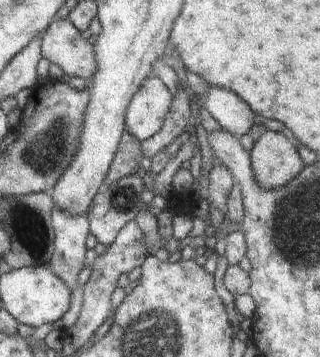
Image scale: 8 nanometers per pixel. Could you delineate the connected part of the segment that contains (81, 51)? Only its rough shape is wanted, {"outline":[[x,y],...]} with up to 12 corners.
{"outline":[[67,19],[41,36],[41,56],[87,83],[97,69],[93,42]]}

